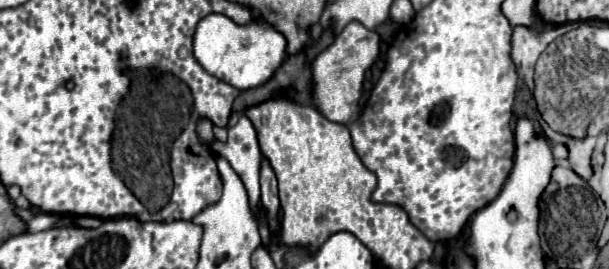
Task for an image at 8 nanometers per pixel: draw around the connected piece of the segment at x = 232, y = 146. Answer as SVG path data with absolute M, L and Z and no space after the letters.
M240 115L238 123L228 129L228 141L212 141L206 143L214 153L222 155L224 159L228 159L228 163L232 165L232 169L240 175L240 179L246 185L248 197L250 197L250 207L252 207L252 215L258 217L260 207L260 183L258 183L258 175L260 175L260 147L258 147L258 139L256 139L256 129L252 125L252 121L246 115Z

